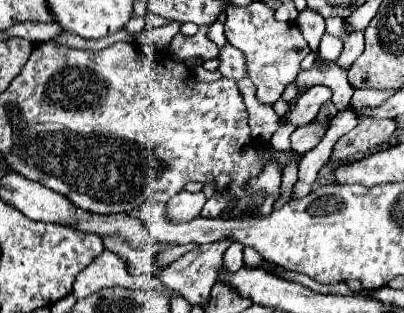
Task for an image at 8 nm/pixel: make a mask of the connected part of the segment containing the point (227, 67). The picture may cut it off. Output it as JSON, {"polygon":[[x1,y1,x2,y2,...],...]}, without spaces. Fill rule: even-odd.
{"polygon":[[226,45,220,49,220,67,218,71,224,75,224,77,232,77,232,79,242,79,242,77,248,77,246,75,246,67,244,67,244,55,240,49,232,47,232,45]]}

